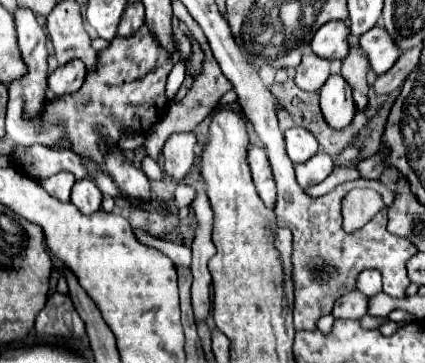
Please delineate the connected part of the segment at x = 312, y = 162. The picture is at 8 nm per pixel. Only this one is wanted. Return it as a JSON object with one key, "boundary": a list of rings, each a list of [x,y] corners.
{"boundary":[[[318,151],[308,161],[296,165],[296,179],[298,179],[302,189],[308,189],[308,187],[324,181],[332,173],[332,169],[334,169],[332,157],[328,153]]]}

